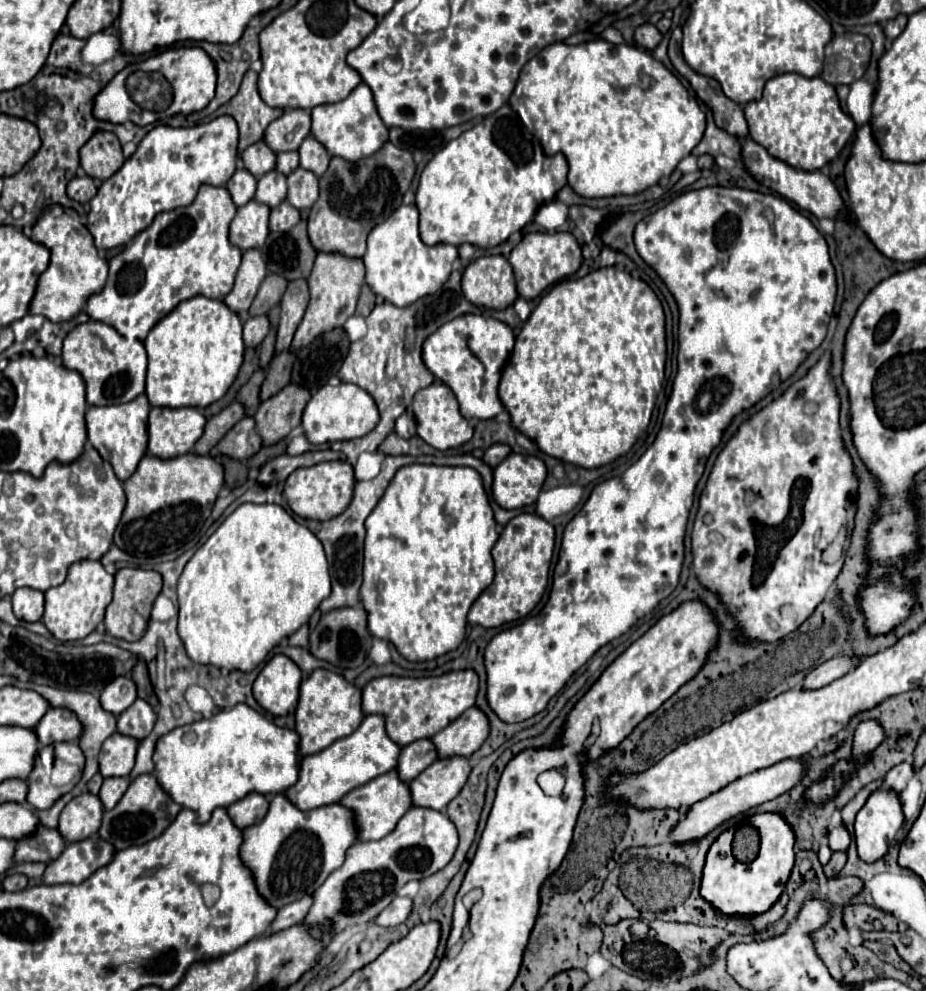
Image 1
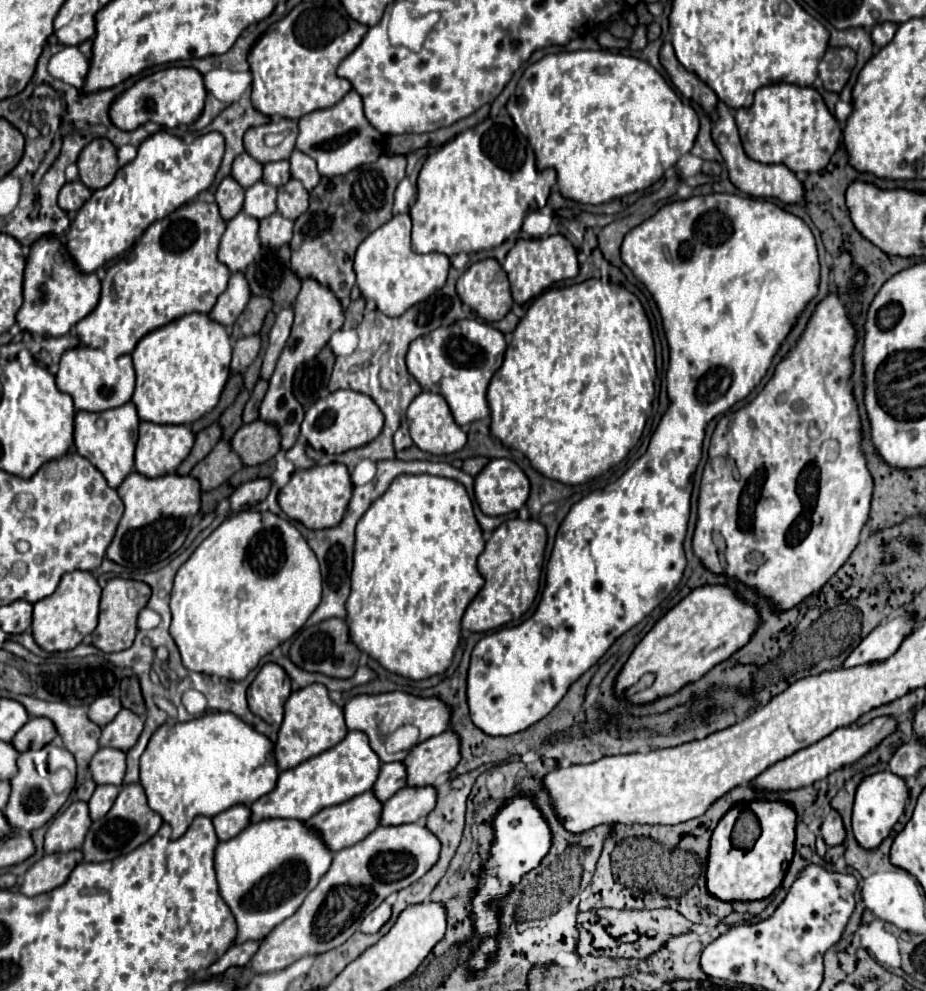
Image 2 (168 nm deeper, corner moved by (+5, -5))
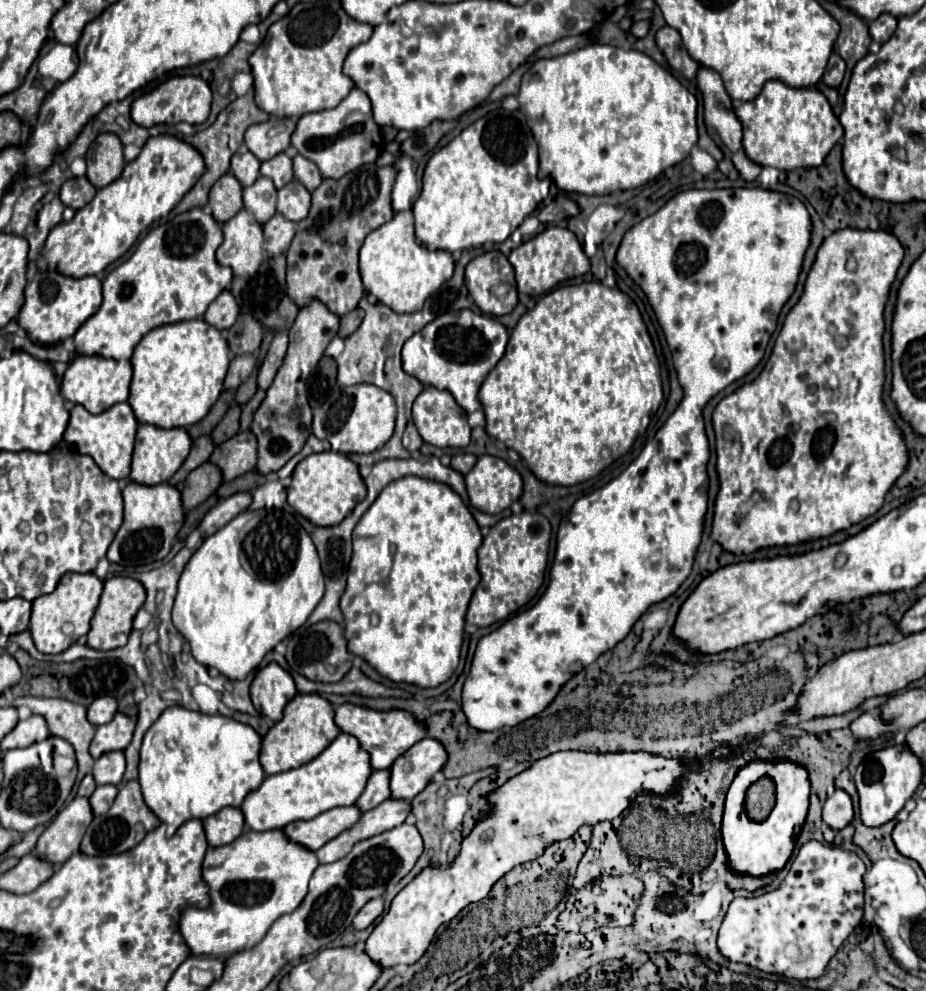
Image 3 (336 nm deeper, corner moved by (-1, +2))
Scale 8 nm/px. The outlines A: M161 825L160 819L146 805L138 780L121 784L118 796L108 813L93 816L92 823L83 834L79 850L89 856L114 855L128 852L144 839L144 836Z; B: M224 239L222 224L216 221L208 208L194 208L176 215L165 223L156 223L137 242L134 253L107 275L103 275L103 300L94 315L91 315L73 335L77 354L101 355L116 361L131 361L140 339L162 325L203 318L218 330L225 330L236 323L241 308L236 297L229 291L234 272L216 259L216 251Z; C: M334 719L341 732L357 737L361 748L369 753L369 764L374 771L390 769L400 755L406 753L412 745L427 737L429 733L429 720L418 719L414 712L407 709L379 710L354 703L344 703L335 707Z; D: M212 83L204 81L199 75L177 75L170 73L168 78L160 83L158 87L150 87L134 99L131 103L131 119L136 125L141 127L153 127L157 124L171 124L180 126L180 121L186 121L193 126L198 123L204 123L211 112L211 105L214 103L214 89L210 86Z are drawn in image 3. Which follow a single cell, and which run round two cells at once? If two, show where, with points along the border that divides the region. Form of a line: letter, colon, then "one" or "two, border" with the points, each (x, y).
A: one
B: two, border (228, 289), (226, 288), (205, 309), (203, 317)
C: one
D: one

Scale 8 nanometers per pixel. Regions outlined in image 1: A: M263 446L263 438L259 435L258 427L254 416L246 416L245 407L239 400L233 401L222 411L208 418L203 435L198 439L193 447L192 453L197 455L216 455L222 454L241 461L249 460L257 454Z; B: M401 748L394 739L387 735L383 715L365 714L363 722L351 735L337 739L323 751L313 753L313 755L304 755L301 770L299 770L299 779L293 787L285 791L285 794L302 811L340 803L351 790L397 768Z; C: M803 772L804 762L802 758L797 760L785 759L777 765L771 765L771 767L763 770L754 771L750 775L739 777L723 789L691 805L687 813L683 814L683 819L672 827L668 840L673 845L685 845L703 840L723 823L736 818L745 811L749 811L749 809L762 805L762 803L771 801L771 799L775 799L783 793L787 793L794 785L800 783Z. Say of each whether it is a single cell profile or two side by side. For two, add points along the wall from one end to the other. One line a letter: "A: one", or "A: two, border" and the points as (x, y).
A: two, border (245, 416), (225, 434), (208, 453)
B: one
C: one

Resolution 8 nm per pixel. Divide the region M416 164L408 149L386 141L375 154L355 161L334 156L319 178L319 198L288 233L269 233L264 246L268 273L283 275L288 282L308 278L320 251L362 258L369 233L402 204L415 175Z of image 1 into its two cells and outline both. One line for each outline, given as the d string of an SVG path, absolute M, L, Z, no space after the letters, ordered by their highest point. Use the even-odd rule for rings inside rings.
M386 141L375 154L355 161L334 156L319 178L319 198L307 211L308 235L317 252L338 252L362 258L369 233L402 204L415 175L416 164L408 149Z
M303 216L288 233L269 233L264 246L268 273L283 275L288 282L308 278L318 255L308 235L308 220Z

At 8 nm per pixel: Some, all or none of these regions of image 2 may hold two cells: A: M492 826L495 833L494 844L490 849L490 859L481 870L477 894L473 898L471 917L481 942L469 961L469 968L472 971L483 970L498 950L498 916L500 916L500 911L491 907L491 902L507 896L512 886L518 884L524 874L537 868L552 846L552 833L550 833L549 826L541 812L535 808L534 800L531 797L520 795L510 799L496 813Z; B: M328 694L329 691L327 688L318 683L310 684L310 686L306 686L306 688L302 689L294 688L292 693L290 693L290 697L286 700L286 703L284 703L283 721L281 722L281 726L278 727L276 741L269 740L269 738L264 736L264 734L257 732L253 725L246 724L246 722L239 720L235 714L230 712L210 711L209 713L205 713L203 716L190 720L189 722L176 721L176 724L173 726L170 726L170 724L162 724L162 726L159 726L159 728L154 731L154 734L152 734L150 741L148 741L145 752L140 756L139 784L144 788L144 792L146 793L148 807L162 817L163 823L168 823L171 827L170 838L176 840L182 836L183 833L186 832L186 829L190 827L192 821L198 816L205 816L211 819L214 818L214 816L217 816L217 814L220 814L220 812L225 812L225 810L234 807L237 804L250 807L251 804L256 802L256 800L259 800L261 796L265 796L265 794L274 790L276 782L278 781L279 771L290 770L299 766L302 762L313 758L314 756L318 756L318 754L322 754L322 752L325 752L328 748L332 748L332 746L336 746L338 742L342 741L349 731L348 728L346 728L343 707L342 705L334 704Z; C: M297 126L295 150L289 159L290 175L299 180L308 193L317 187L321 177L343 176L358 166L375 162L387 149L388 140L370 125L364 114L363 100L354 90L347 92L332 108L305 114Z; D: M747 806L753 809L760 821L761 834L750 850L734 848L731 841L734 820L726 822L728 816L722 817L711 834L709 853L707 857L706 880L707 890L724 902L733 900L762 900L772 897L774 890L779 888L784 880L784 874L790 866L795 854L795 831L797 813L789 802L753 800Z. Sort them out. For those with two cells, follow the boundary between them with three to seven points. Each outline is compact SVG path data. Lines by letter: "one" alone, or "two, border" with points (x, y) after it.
A: one
B: two, border (273, 741), (272, 759), (278, 771)
C: two, border (295, 149), (303, 151), (314, 160), (320, 177)
D: one

